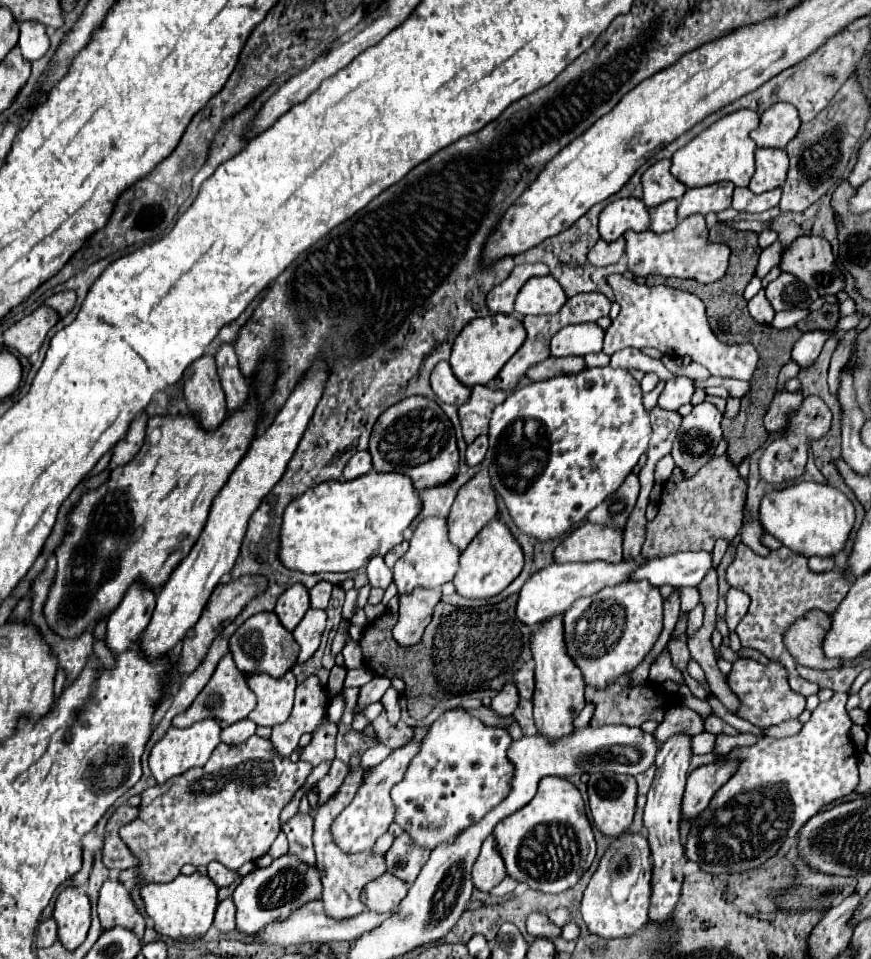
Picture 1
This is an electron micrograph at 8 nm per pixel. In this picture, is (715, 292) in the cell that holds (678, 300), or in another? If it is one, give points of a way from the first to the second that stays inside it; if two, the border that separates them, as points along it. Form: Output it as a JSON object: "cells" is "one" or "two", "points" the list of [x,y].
{"cells":"two","points":[[655,286],[664,284],[693,293],[706,305],[707,316],[710,322]]}

